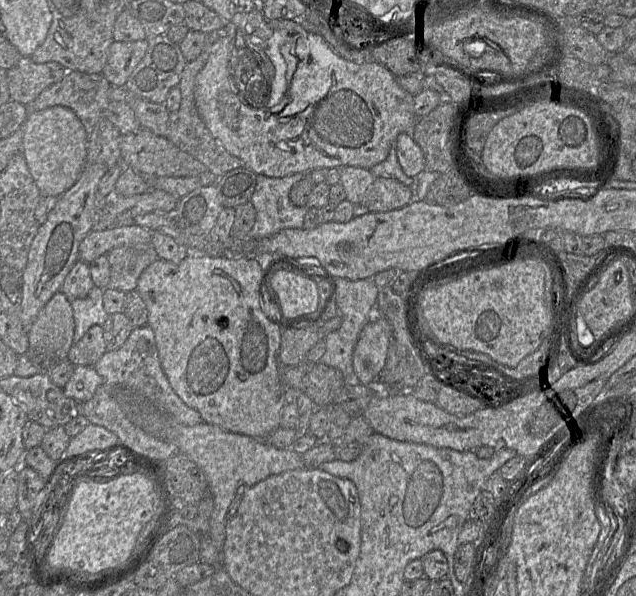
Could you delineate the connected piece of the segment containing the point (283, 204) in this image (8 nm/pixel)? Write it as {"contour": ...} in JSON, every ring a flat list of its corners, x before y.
{"contour":[[310,172,294,173,285,177,257,175,255,191,251,202,256,210,256,220,247,240,261,240,287,228,303,228,307,205,296,206,290,200,291,188]]}

